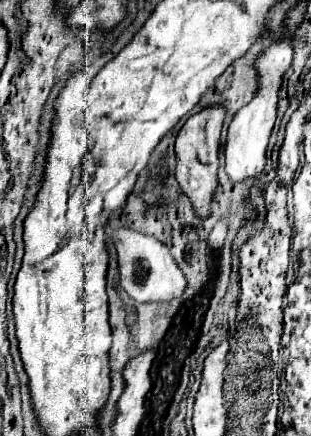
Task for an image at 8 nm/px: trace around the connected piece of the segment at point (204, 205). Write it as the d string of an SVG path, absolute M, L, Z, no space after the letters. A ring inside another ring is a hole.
M213 106L193 114L177 134L175 152L177 152L177 182L181 190L193 204L193 210L199 218L211 216L211 202L217 190L217 168L219 168L219 134L223 124L223 108Z

